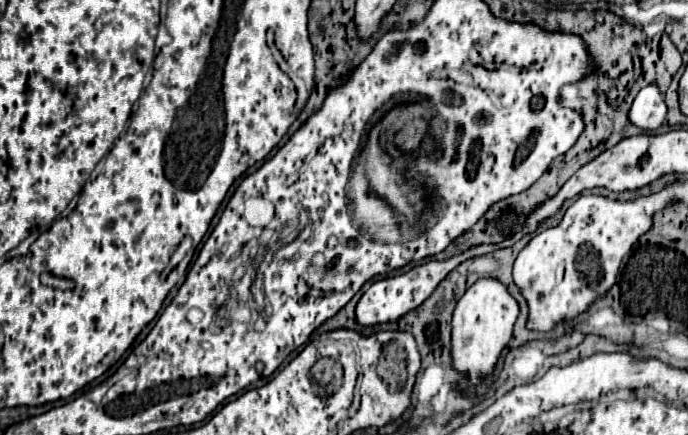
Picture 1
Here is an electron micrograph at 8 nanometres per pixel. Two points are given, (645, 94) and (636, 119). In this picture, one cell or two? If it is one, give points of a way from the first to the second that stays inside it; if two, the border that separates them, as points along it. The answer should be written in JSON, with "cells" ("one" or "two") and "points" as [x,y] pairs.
{"cells":"one","points":[[640,107]]}

